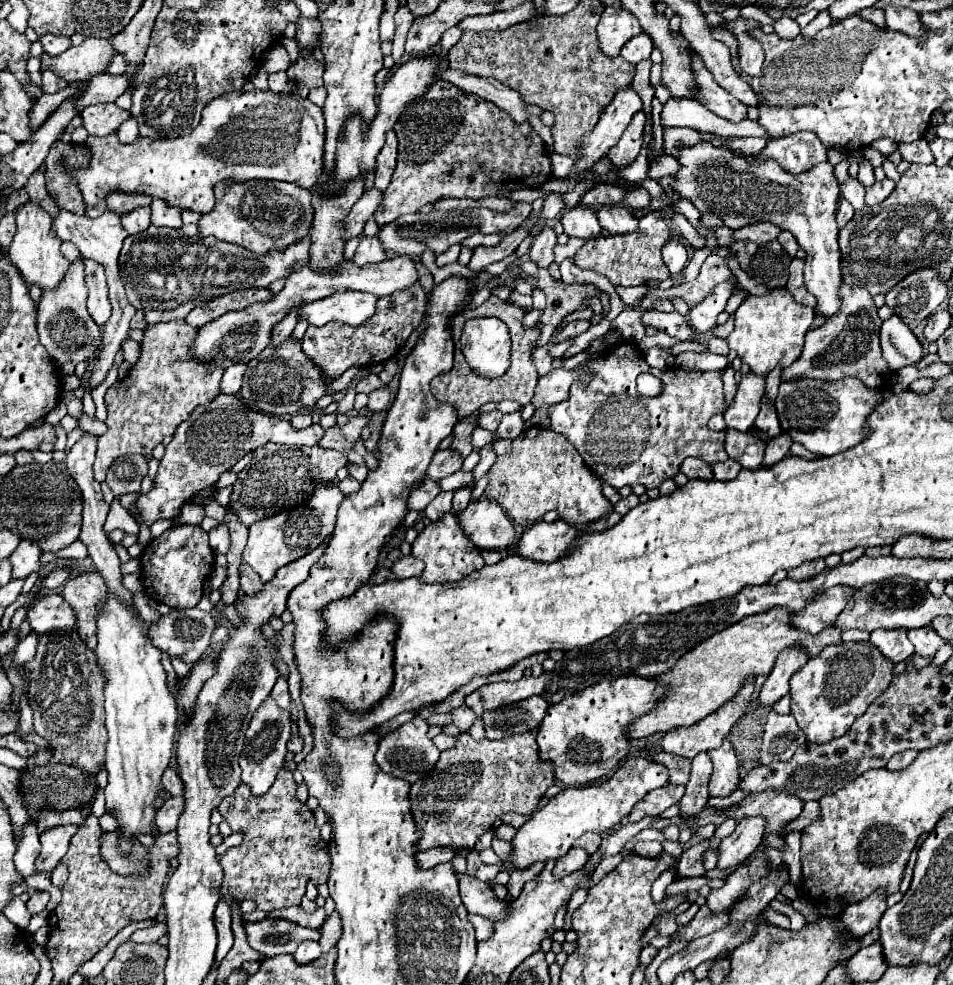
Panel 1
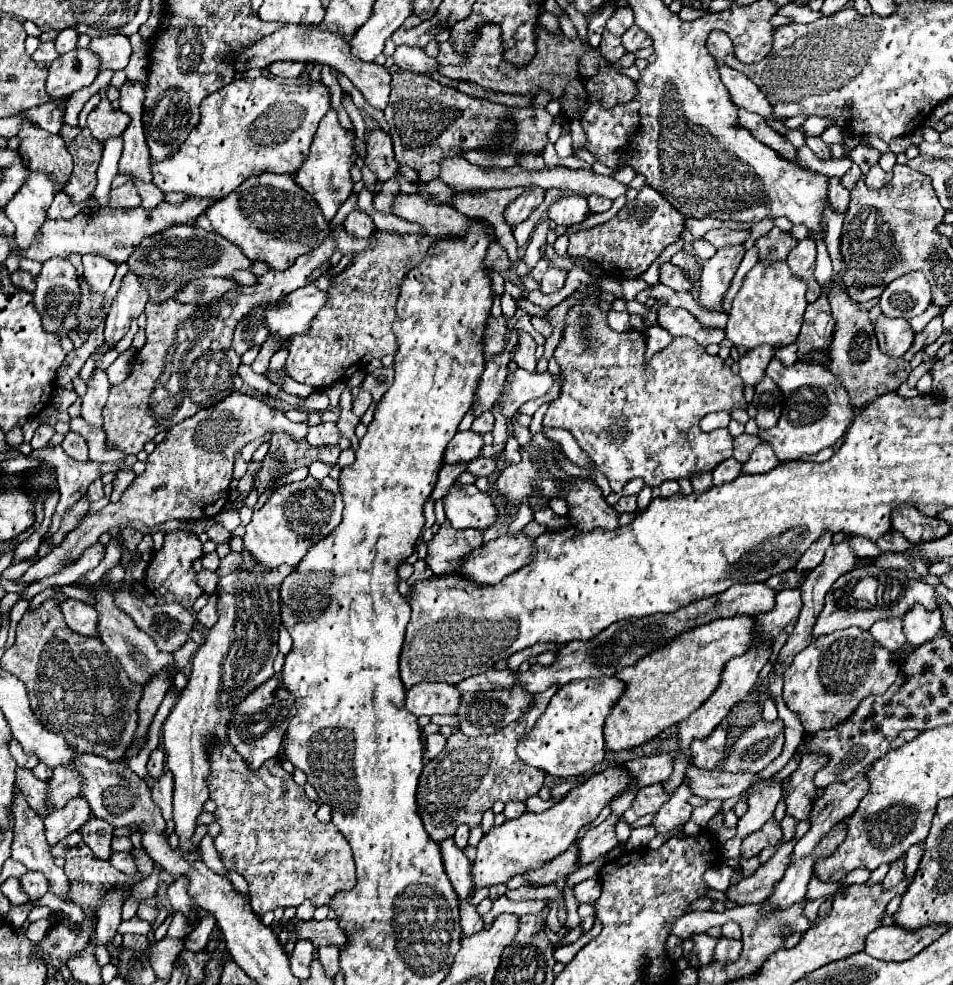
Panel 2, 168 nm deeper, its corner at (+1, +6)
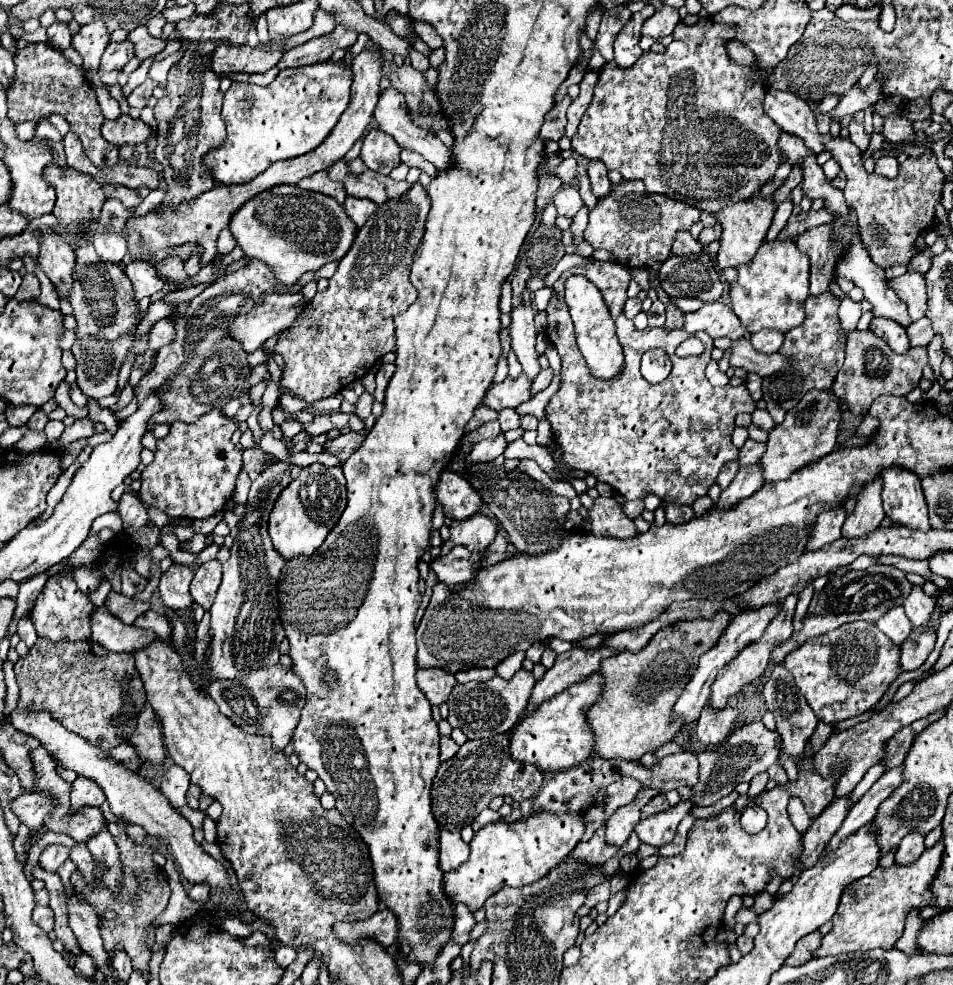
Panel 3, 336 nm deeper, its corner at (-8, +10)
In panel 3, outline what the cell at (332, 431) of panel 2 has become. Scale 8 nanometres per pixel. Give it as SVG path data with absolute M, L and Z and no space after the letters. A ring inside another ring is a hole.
M289 420L284 422L281 426L279 426L283 432L285 438L289 438L291 440L298 433L304 431L304 425L298 423L295 420Z

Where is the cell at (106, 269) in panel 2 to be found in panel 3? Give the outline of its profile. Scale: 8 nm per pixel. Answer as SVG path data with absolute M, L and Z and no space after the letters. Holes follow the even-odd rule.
M105 200L93 242L101 260L107 260L111 264L121 264L123 256L127 254L124 227L130 215L130 211L123 208L119 200Z

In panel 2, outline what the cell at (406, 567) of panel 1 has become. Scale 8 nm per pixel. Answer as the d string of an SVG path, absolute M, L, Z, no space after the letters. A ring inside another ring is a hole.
M418 560L418 562L414 564L414 574L410 576L410 580L408 580L408 582L410 582L412 586L414 586L416 582L420 582L420 580L428 580L430 576L434 576L434 574L430 572L430 568L428 568L428 564L426 564L424 560Z

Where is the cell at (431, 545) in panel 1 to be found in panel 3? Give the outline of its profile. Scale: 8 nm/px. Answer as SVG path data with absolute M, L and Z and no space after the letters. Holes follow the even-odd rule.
M481 512L463 520L463 522L453 520L449 530L451 530L451 536L441 546L441 552L449 552L457 544L465 546L469 552L481 552L493 542L493 538L497 534L495 522Z

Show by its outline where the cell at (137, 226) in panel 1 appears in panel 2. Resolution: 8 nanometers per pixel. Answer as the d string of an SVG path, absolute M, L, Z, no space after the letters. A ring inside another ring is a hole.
M126 182L120 188L112 188L110 206L112 208L134 208L134 206L140 206L140 196L138 196L138 192L134 188L134 182Z

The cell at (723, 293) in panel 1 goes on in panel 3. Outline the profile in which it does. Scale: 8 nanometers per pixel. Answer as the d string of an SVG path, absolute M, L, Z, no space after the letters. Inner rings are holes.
M755 194L751 200L733 204L729 208L721 210L719 214L715 214L723 226L723 236L719 240L721 248L717 252L717 264L721 270L737 268L737 264L747 264L747 260L753 260L757 248L763 244L763 238L771 226L773 214L775 214L775 208L773 208L771 196L763 198L761 194Z

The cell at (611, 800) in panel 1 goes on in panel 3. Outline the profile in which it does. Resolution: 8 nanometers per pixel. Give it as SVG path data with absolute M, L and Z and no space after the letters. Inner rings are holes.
M539 812L517 822L493 822L475 832L471 840L471 856L463 868L445 874L445 892L451 900L463 902L471 912L481 908L489 896L505 886L525 886L541 880L551 868L555 868L581 840L585 832L587 812L551 814Z

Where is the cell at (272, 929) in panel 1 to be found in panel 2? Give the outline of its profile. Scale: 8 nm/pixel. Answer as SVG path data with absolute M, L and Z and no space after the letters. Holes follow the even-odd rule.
M290 920L288 926L288 934L296 932L296 940L310 940L316 948L320 946L336 946L336 948L344 948L348 944L348 936L344 934L344 930L340 928L338 920L308 920L308 922L298 922L298 920Z

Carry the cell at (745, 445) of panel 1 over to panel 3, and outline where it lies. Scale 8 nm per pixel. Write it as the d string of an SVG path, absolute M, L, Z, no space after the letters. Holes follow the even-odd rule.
M749 438L749 440L743 444L743 448L739 450L739 462L741 462L741 466L759 462L759 456L763 456L763 452L765 452L765 444Z

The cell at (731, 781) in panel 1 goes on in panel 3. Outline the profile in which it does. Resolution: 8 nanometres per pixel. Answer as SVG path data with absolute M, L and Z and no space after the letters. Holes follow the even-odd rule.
M705 706L697 720L697 726L695 726L695 732L697 732L701 744L705 744L709 748L721 744L729 736L735 718L737 718L737 712L731 706L719 710L719 712L713 712L709 706Z

